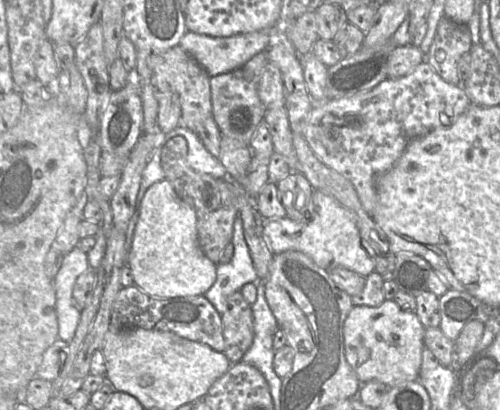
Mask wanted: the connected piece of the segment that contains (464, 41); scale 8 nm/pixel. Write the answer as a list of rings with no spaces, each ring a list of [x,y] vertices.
[[[443,16],[425,61],[444,81],[460,85],[457,63],[462,55],[469,53],[471,46],[471,33],[467,25],[456,24]]]

